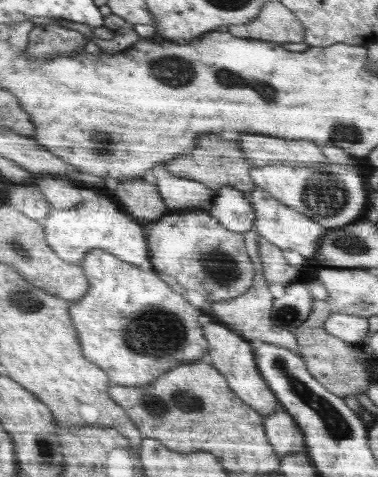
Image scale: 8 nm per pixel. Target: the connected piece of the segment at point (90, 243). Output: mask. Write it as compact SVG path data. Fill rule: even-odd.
M99 197L97 201L81 200L71 211L53 210L45 219L44 226L48 232L48 242L63 258L80 265L88 251L103 250L116 255L127 263L143 266L150 253L147 253L145 235L139 223L135 223L129 215L121 213L111 197Z

